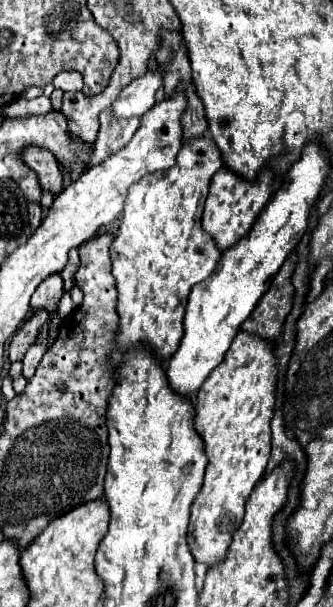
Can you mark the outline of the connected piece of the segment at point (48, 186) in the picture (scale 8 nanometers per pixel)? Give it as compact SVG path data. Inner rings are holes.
M26 148L24 150L24 162L36 172L40 188L50 192L52 196L60 194L60 190L64 190L64 176L58 168L56 158L48 152L48 150L40 150L40 148Z

